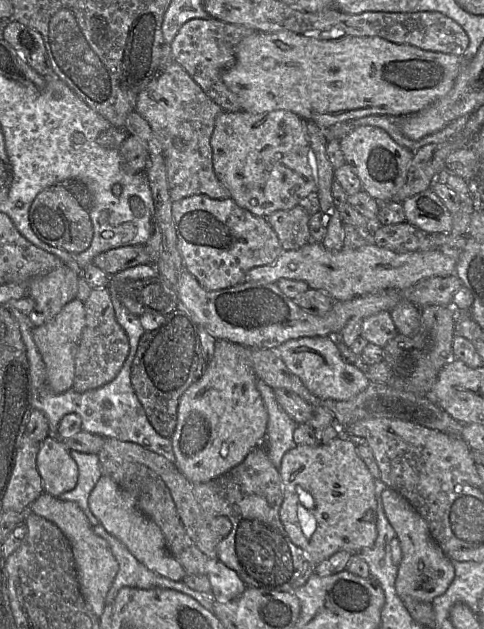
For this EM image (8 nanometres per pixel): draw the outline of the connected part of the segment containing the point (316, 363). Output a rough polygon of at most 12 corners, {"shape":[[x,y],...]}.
{"shape":[[333,336],[289,339],[275,351],[321,399],[370,384]]}

